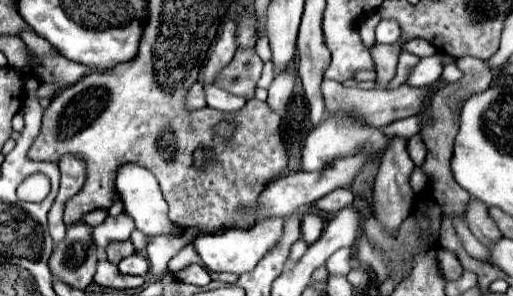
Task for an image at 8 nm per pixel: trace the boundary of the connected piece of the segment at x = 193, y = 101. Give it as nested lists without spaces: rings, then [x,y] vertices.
[[[196,82],[188,96],[186,96],[186,108],[204,108],[206,106],[206,94],[204,94],[204,84]]]

